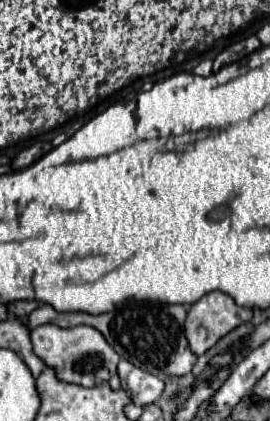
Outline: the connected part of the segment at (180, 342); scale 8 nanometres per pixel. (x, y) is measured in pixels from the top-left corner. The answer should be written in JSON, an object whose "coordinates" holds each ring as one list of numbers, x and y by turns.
{"coordinates":[[126,301,126,305,118,307,112,313,90,315,90,313,56,313,50,305,42,305,30,313,28,327,34,329,44,323,56,323,60,327,74,327,74,325,90,325,96,327,106,341,120,353,120,357,132,361,136,367,158,375,186,375,192,371,196,363,196,355,188,347,188,339,184,335,184,305,168,305,168,303,154,303,154,301]]}

